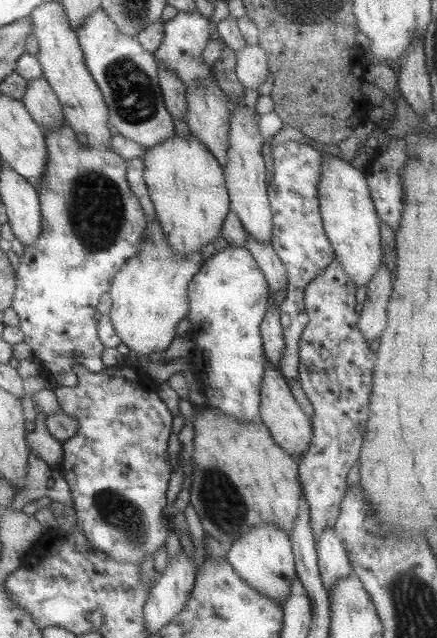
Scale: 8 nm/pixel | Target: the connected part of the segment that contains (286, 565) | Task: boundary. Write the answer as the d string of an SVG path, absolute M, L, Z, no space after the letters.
M263 523L250 531L239 535L226 547L225 560L230 564L234 573L258 593L273 599L280 606L290 593L290 586L295 578L295 565L288 533L273 523Z

